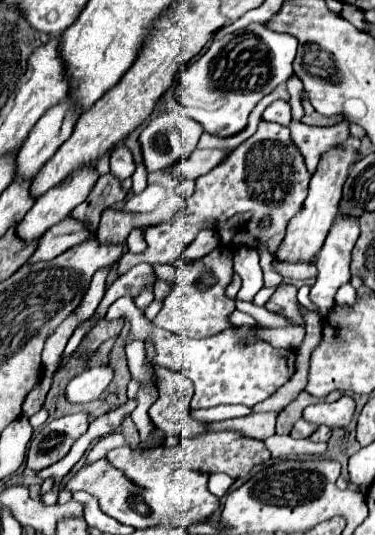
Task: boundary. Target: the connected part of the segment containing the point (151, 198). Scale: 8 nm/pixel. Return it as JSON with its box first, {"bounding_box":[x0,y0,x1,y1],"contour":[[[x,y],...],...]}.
{"bounding_box":[124,183,166,213],"contour":[[[156,183],[148,185],[140,195],[132,195],[126,201],[124,211],[128,211],[128,213],[148,213],[160,203],[160,199],[164,199],[164,195],[166,195],[166,191],[164,191],[162,185],[156,185]]]}

